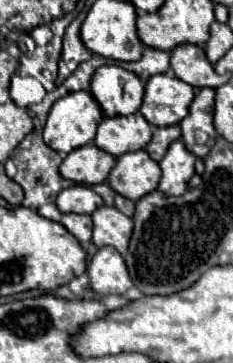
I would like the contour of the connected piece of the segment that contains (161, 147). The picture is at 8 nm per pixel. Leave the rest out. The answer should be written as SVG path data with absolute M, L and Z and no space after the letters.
M165 126L165 128L153 128L153 138L147 146L147 154L153 160L161 160L163 154L167 152L167 148L181 138L181 128L179 126Z

